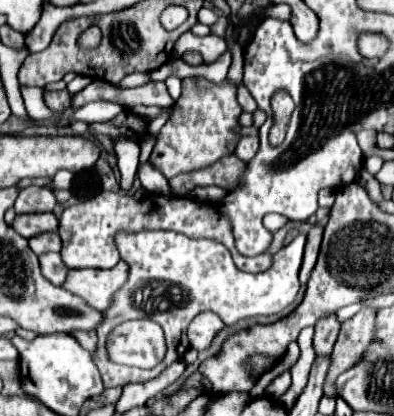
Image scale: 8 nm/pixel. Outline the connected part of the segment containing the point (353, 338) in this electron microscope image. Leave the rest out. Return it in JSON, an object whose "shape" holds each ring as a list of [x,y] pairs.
{"shape":[[[361,309],[353,319],[341,325],[337,343],[331,353],[331,367],[325,377],[327,397],[337,397],[337,389],[333,387],[333,381],[337,379],[337,375],[353,367],[353,363],[361,361],[361,355],[365,355],[369,343],[373,343],[373,337],[377,337],[375,317],[377,317],[375,309]]]}

